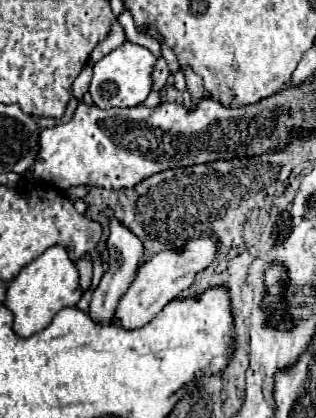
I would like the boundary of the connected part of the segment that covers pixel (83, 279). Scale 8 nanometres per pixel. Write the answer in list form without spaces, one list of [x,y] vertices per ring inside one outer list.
[[[84,256],[82,260],[78,260],[76,268],[78,268],[78,276],[80,276],[80,280],[78,280],[80,290],[86,292],[90,288],[90,280],[92,280],[92,264],[90,264],[90,258]]]

